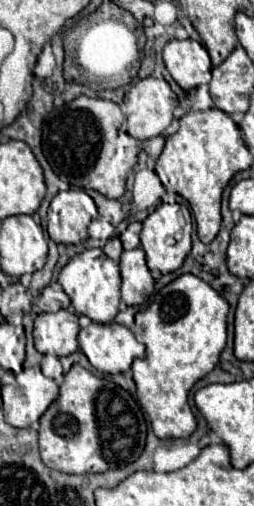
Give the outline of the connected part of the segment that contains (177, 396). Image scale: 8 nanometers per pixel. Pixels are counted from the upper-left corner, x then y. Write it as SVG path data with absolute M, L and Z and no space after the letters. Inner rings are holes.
M186 273L168 283L164 289L160 289L160 293L146 307L146 311L136 313L134 335L140 343L146 345L146 359L134 361L131 371L136 385L137 400L158 439L188 439L196 431L198 419L188 405L188 393L196 381L200 381L216 367L216 361L220 359L220 353L226 347L228 311L230 305L220 293L216 293L208 283L200 281L200 277Z

